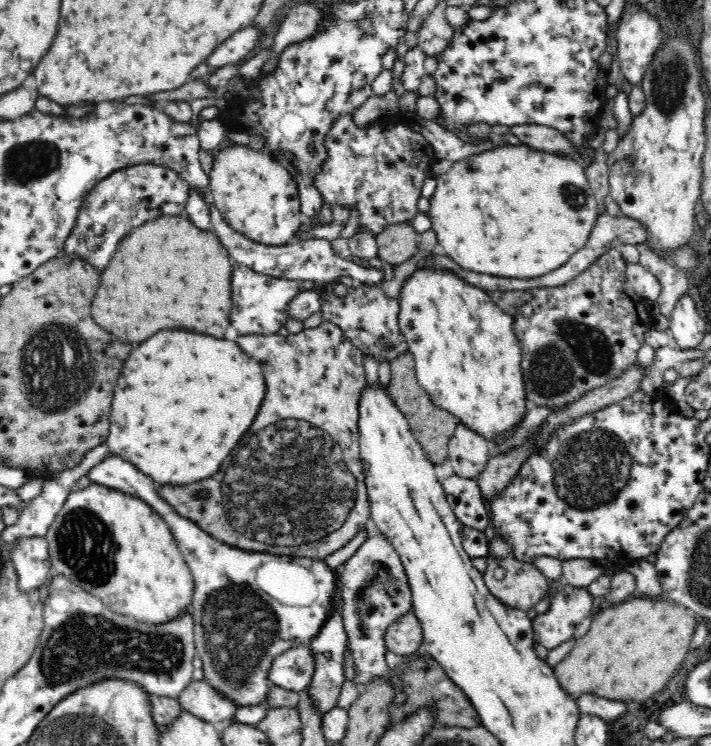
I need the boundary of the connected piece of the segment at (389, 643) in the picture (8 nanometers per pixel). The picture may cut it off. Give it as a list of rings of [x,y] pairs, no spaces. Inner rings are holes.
[[[412,610],[394,620],[392,624],[388,624],[388,628],[384,631],[384,644],[394,654],[402,656],[412,654],[423,644],[422,627]]]

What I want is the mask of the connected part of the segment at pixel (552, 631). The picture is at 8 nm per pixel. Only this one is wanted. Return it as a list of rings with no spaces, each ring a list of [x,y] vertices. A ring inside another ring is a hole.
[[[563,584],[550,601],[548,611],[533,620],[535,641],[547,649],[556,648],[570,639],[582,618],[596,611],[592,595],[584,587]]]

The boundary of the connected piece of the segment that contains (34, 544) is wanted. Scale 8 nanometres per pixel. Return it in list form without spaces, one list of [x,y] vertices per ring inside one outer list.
[[[20,536],[12,540],[11,559],[14,563],[18,586],[22,590],[40,588],[50,568],[47,540],[44,536]]]

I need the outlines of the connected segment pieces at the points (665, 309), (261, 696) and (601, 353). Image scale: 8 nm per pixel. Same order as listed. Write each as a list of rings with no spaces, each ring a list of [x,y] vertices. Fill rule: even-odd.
[[[638,244],[636,247],[640,252],[640,265],[644,266],[659,280],[661,292],[657,298],[657,303],[659,304],[661,314],[670,318],[672,310],[674,310],[676,302],[678,302],[678,298],[684,292],[688,292],[688,275],[673,267],[664,258],[660,258],[646,244]]]
[[[109,453],[100,462],[92,464],[92,468],[86,470],[86,476],[92,483],[140,497],[165,520],[194,579],[190,611],[195,624],[195,647],[197,655],[203,660],[205,680],[238,706],[265,704],[270,685],[268,668],[272,660],[288,648],[310,643],[320,633],[331,612],[338,611],[335,606],[335,594],[340,587],[340,581],[336,571],[320,559],[272,556],[261,552],[243,551],[221,543],[204,532],[204,529],[200,529],[196,523],[178,515],[165,504],[152,480],[144,476],[131,462],[116,454]]]
[[[611,249],[599,257],[592,265],[584,272],[578,273],[572,280],[566,282],[562,286],[535,288],[528,291],[510,291],[510,292],[492,292],[492,300],[505,312],[513,318],[514,334],[517,336],[522,351],[521,368],[523,371],[523,380],[527,402],[535,403],[540,406],[562,406],[567,403],[578,401],[584,394],[596,388],[604,386],[624,373],[629,366],[637,362],[636,354],[642,344],[644,344],[644,332],[652,327],[654,316],[648,311],[648,302],[643,297],[637,294],[632,288],[630,281],[625,273],[625,264],[627,257],[620,254],[620,251]]]

